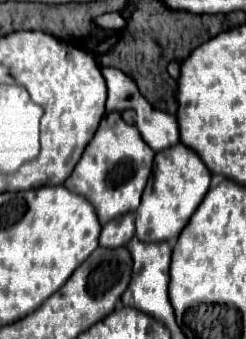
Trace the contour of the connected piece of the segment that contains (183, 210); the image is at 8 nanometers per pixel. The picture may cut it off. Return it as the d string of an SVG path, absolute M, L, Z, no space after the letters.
M177 143L167 151L155 155L153 165L153 195L143 197L137 209L137 237L141 241L175 241L199 203L203 201L211 183L211 171L191 147Z

